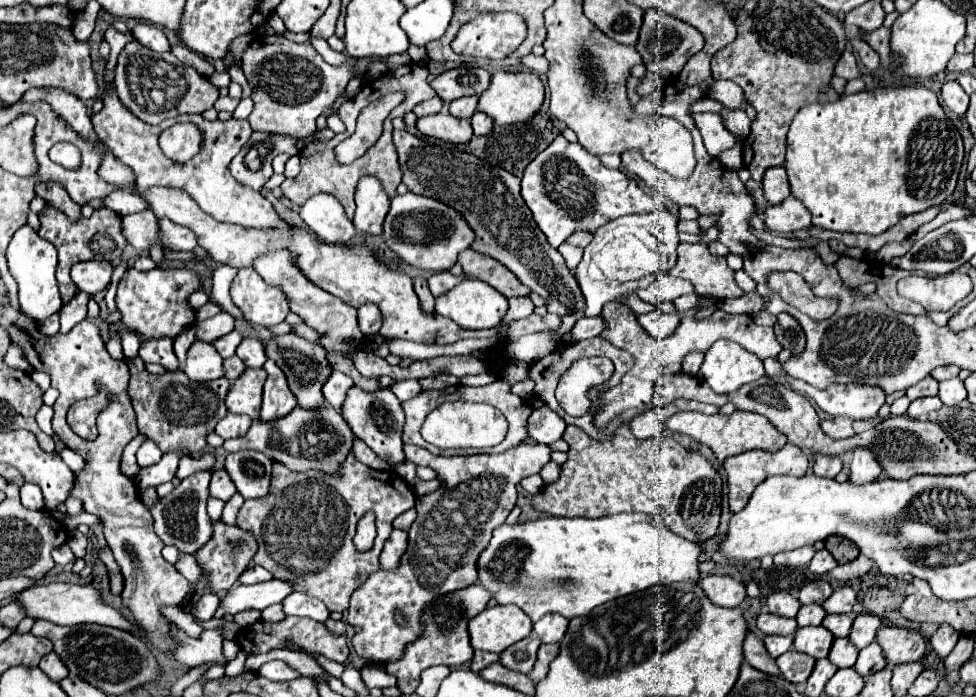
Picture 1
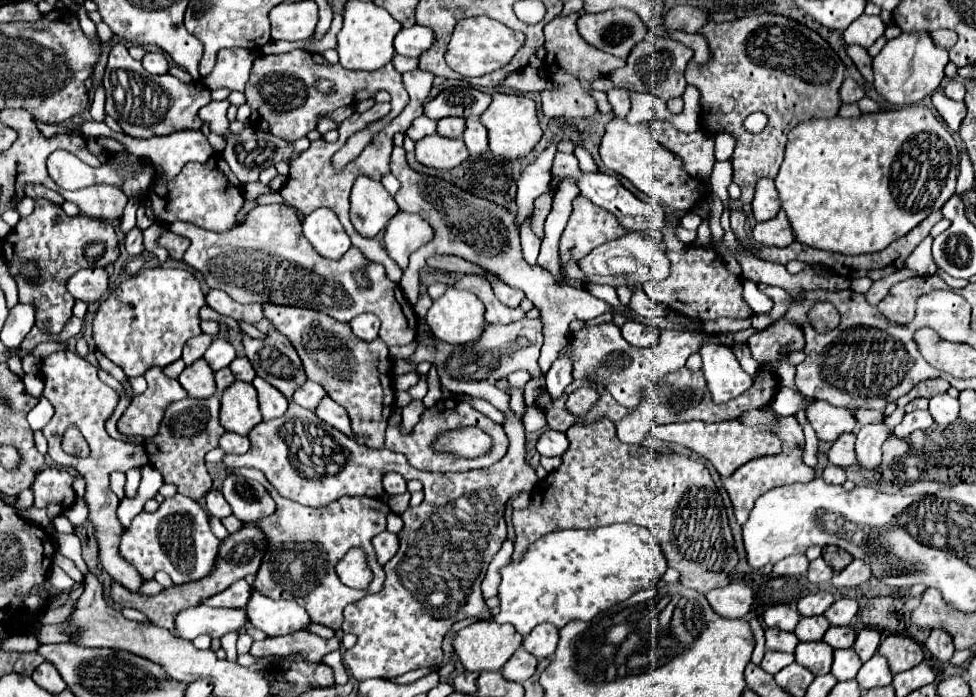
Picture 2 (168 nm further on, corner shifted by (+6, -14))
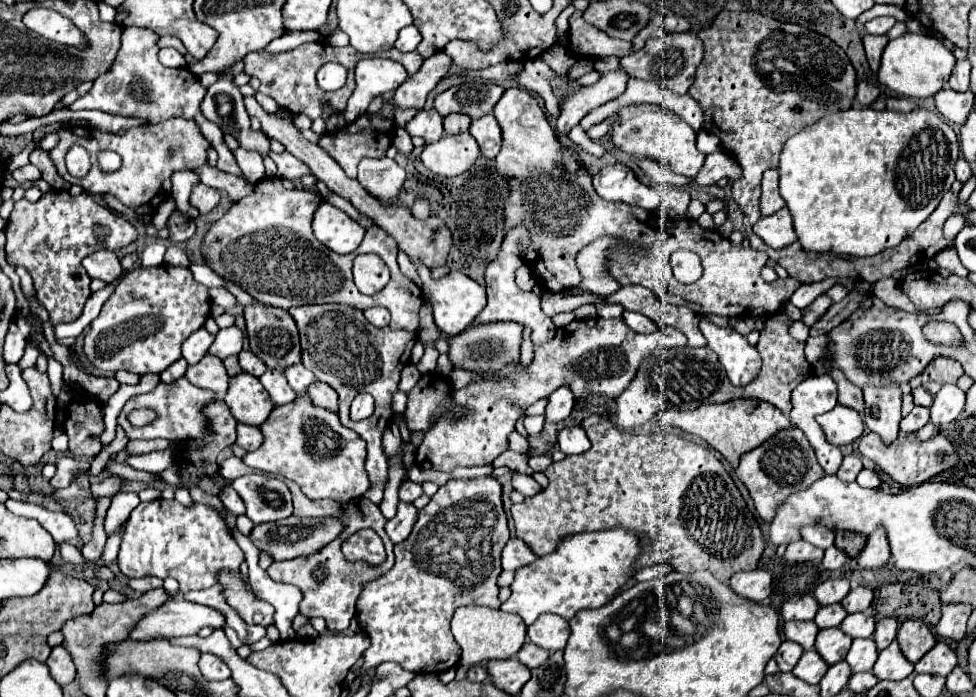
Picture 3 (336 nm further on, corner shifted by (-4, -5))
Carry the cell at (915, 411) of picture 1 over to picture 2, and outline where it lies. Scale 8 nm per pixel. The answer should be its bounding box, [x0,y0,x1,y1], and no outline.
[894,411,934,439]

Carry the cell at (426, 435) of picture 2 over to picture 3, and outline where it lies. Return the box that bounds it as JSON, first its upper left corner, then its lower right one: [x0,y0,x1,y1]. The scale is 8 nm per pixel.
[416,318,686,472]

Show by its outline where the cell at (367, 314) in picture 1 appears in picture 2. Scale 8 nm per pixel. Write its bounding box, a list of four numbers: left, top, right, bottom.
[350,313,380,341]

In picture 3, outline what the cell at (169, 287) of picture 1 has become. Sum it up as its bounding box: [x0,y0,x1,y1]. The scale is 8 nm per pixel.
[84,264,210,374]

